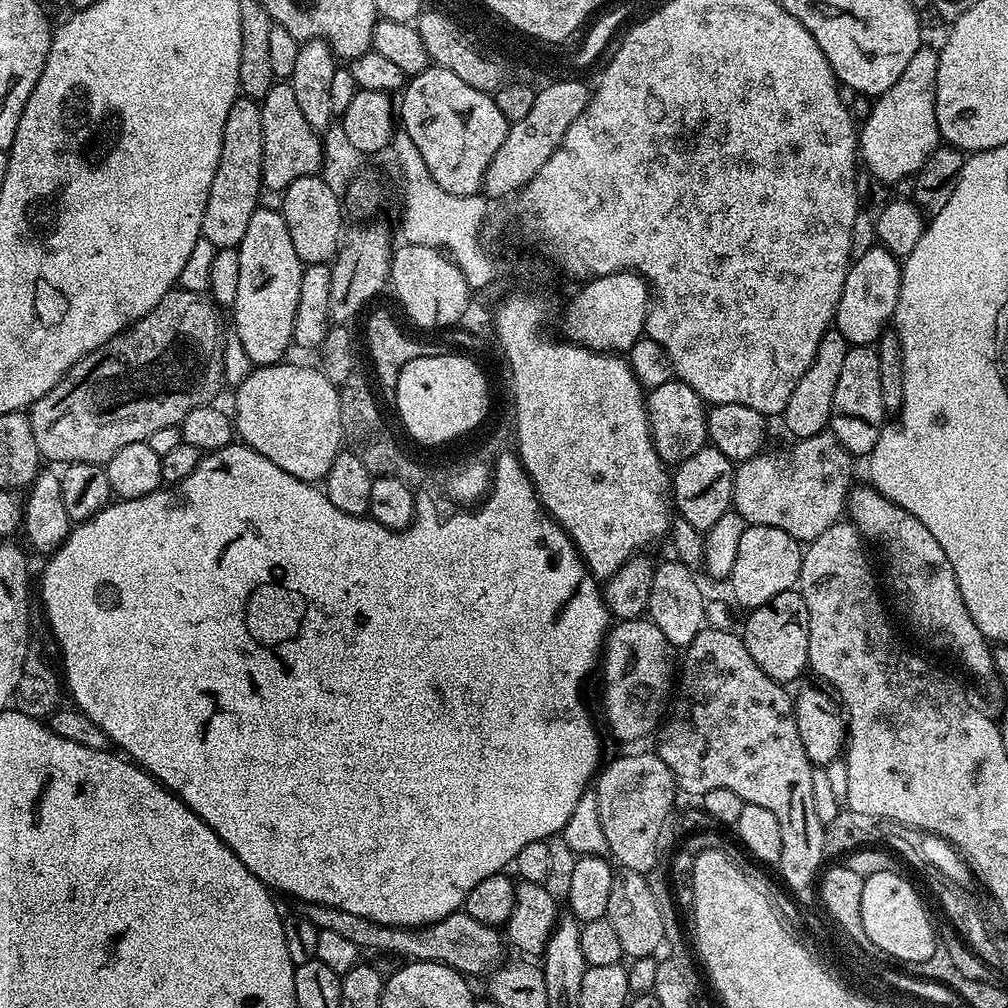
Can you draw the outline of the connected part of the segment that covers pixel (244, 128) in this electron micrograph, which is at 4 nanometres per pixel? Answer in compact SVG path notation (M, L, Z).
M238 98L226 114L226 126L222 138L222 154L214 182L210 182L210 194L206 198L206 214L202 214L201 237L209 240L217 250L236 248L250 226L250 218L261 207L260 192L264 188L262 178L262 114L257 101Z

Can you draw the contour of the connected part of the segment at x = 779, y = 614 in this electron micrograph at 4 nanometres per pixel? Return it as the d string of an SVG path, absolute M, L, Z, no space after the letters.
M799 591L774 594L770 602L751 609L747 616L742 635L746 650L750 650L750 658L762 666L762 674L774 678L779 684L791 685L791 680L798 679L808 668L810 646L810 618Z

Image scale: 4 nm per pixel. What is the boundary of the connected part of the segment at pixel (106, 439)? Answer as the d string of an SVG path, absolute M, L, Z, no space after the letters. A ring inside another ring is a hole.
M173 290L167 292L141 320L136 320L129 328L124 328L110 342L106 342L98 350L94 350L86 358L79 360L69 372L64 375L62 382L50 390L50 394L43 396L38 403L33 404L27 413L30 426L34 430L34 442L38 442L38 450L45 461L57 460L60 466L73 464L74 462L94 462L95 464L107 465L114 454L122 446L130 446L130 442L147 442L150 434L155 434L158 430L163 430L166 426L179 426L186 414L195 407L201 407L204 404L211 405L216 400L216 391L219 390L220 384L225 383L224 379L224 342L226 332L220 329L220 316L217 305L213 304L207 295L199 292L185 292L183 290Z

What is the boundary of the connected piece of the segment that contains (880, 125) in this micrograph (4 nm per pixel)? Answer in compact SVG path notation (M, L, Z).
M922 46L910 58L898 82L881 96L875 97L864 124L858 128L858 156L885 186L894 185L900 178L915 176L942 141L936 117L936 79L939 51Z

